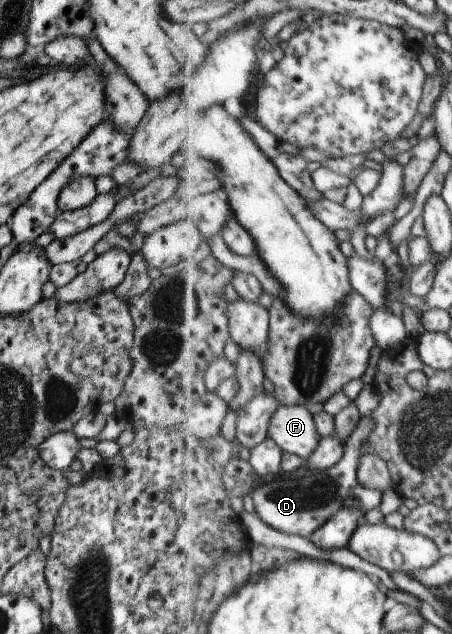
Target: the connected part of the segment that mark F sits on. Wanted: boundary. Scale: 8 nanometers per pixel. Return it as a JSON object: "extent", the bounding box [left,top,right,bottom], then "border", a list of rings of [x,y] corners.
{"extent":[270,405,323,462],"border":[[[281,405],[272,418],[270,436],[284,451],[308,462],[323,438],[317,429],[316,416],[305,406]]]}

